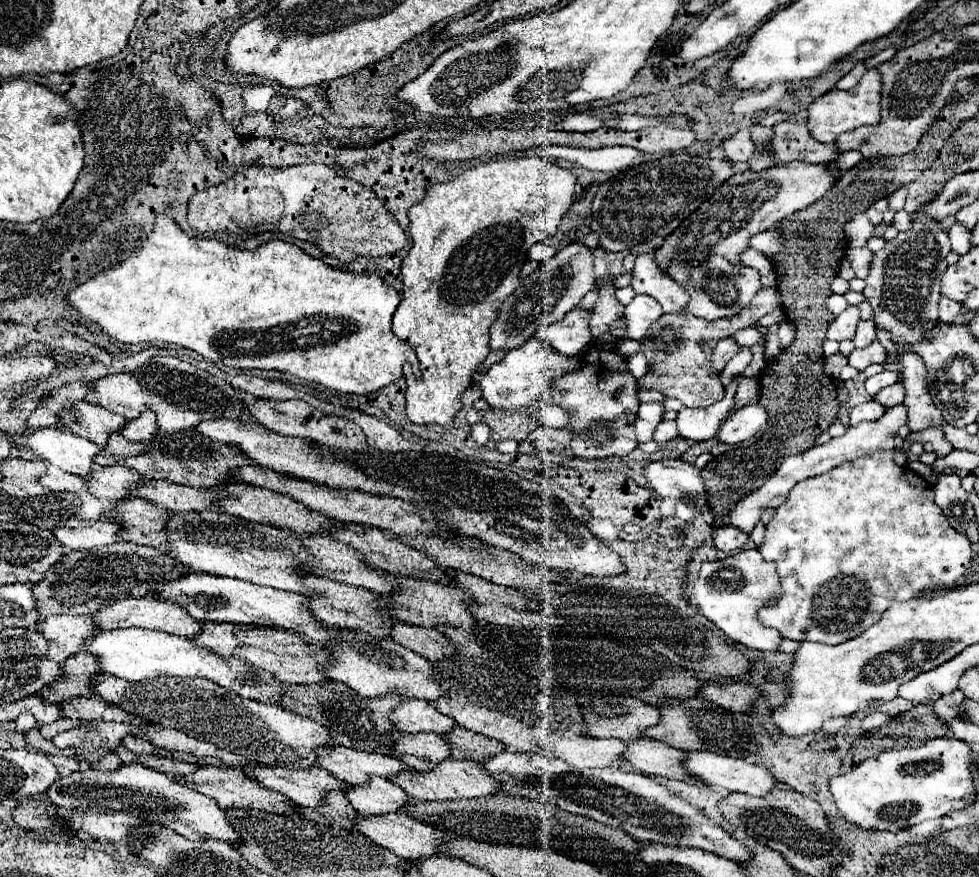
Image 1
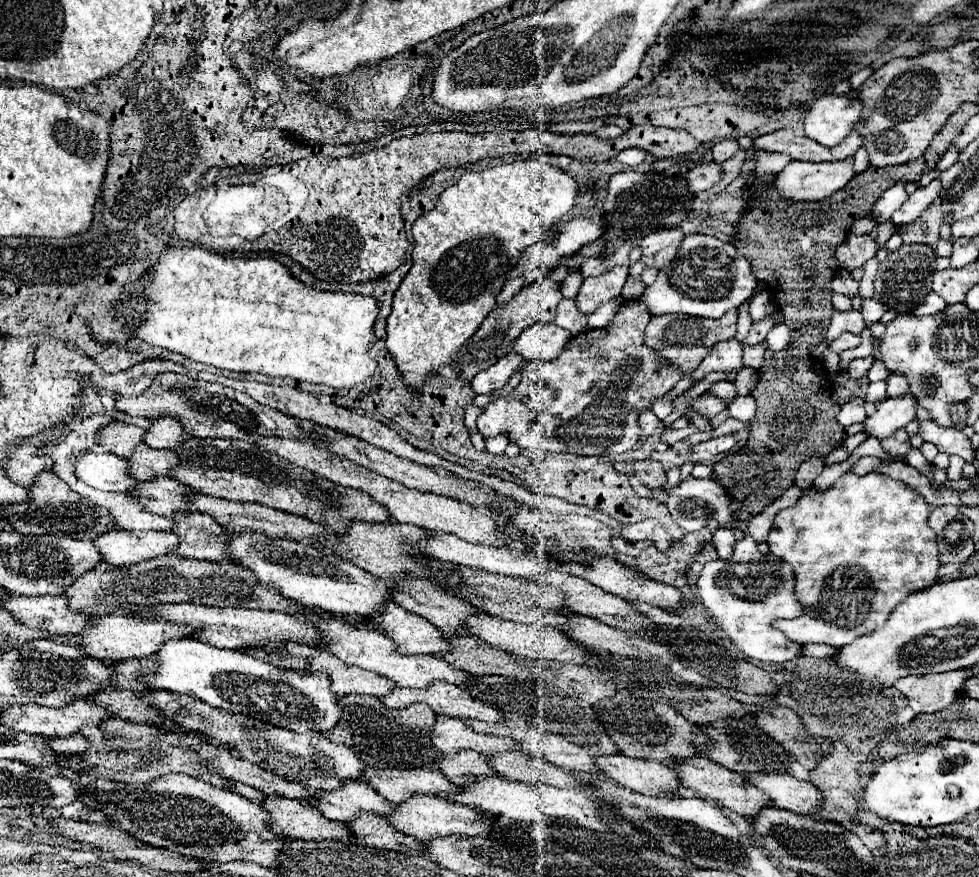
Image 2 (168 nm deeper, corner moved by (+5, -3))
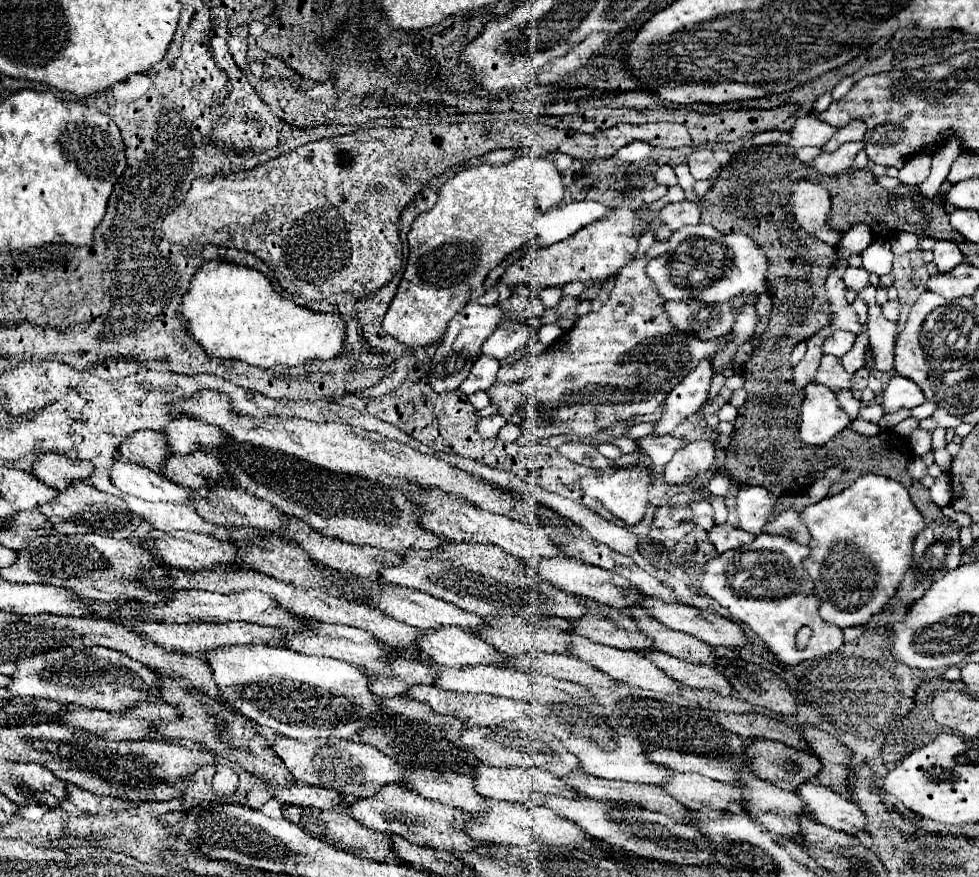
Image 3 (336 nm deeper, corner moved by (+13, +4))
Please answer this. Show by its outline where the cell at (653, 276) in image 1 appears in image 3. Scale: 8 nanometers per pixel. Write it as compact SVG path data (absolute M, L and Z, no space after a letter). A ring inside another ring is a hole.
M680 201L680 203L668 203L660 209L660 221L668 223L670 229L682 229L686 225L698 225L700 223L700 205L696 201Z

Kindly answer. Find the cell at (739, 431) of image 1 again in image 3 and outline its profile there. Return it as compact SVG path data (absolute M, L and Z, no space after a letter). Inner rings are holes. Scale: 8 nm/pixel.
M692 441L664 467L662 475L666 485L680 487L680 485L694 485L702 481L702 475L712 469L716 449L708 441Z

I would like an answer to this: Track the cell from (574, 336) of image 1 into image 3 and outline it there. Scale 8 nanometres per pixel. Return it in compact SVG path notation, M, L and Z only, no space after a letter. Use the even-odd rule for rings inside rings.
M502 321L494 333L482 343L482 355L496 357L498 361L510 357L514 351L528 345L532 339L532 329L526 323Z

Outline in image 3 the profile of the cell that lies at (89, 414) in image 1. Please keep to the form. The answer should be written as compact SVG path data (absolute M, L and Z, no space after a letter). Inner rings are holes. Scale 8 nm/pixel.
M140 431L122 443L120 455L130 463L148 467L158 473L158 471L162 471L166 459L172 455L172 451L168 449L166 437L162 433Z

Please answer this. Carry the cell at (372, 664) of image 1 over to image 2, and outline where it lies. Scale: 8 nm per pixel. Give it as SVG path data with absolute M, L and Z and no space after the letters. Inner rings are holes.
M434 680L426 688L400 688L396 686L388 696L382 696L380 702L388 708L404 708L412 702L428 704L438 716L454 716L454 718L476 718L484 722L498 722L500 712L490 704L484 704L472 698L466 690L446 684L442 680Z

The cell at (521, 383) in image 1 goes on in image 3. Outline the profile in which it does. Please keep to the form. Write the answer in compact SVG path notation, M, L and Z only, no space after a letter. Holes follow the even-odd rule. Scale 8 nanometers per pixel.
M480 355L476 359L476 363L472 365L470 375L466 377L466 381L458 387L464 395L472 395L476 391L486 391L494 381L496 381L496 373L500 369L500 361L496 361L494 357L484 357Z

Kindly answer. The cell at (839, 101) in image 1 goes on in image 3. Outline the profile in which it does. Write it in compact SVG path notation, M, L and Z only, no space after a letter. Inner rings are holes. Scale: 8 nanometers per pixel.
M806 115L802 119L796 119L792 131L790 131L790 147L800 149L800 147L824 147L830 137L836 133L836 127L826 125L824 121L818 119L818 115Z

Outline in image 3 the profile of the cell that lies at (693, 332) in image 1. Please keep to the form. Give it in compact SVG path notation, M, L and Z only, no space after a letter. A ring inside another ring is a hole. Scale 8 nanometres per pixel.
M744 293L724 303L704 303L696 299L682 299L682 301L668 301L664 307L666 307L666 313L670 315L670 321L676 323L676 329L686 333L696 333L696 337L700 339L710 339L710 337L722 337L724 333L728 333L740 309L746 303L756 305L758 297Z

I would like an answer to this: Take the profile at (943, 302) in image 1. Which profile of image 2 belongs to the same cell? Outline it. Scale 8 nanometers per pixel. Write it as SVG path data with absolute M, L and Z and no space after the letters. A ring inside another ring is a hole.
M934 292L928 296L928 300L924 300L924 304L920 304L916 310L914 310L914 314L918 314L918 316L924 316L924 314L936 314L936 312L940 312L940 308L944 308L944 306L948 306L940 296L936 296Z

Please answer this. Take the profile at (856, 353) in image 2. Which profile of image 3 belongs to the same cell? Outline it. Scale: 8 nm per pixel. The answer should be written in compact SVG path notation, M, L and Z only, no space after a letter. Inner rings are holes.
M824 355L822 363L816 371L814 383L828 387L832 393L838 393L838 391L844 391L844 389L852 387L852 375L844 373L844 367L842 367L840 359Z

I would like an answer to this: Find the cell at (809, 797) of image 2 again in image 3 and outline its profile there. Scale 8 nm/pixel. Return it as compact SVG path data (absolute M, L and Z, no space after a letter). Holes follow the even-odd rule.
M808 783L798 789L798 795L804 797L808 809L812 809L812 819L828 825L830 829L856 835L858 831L866 831L868 817L860 811L858 805L854 805L844 795L832 793L828 787Z

